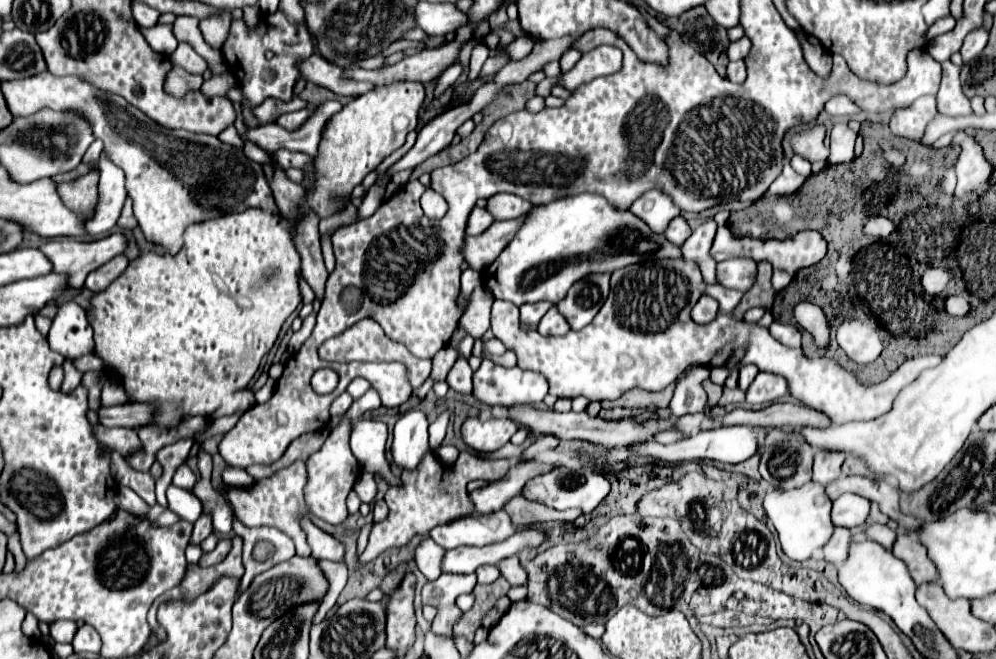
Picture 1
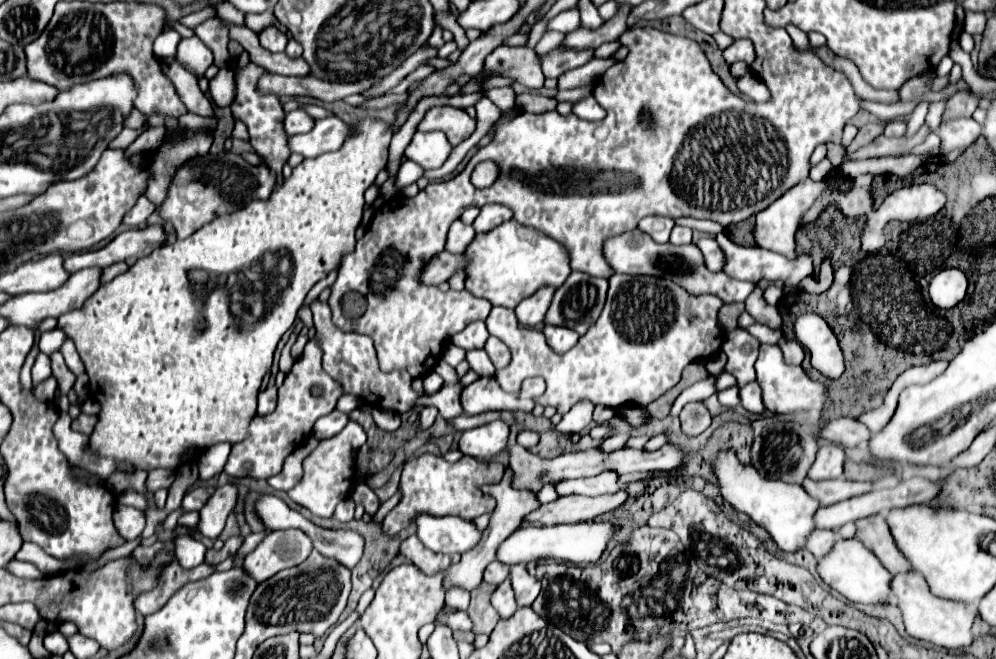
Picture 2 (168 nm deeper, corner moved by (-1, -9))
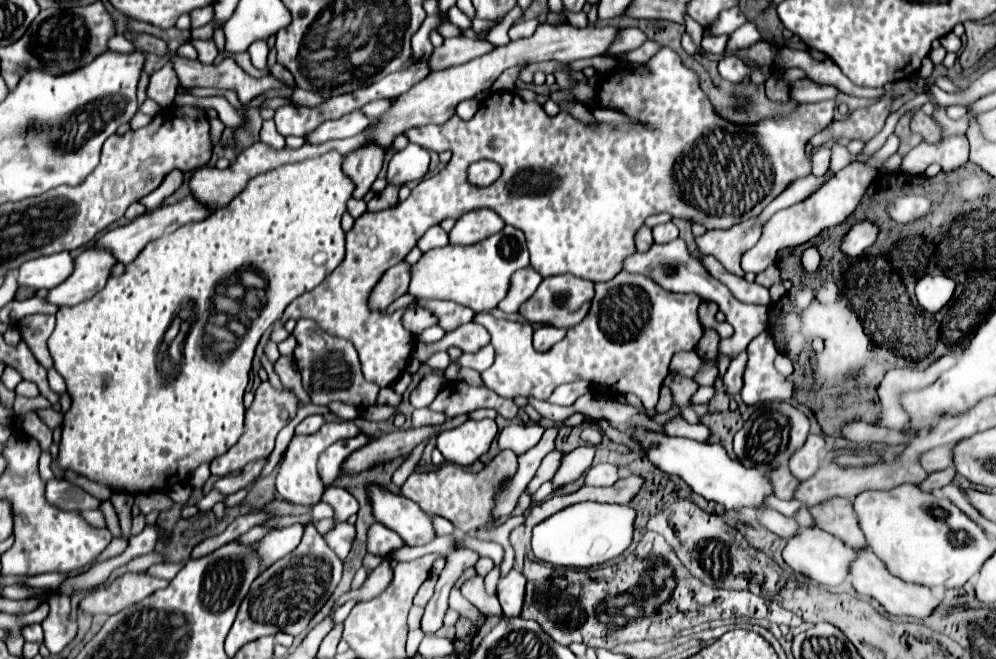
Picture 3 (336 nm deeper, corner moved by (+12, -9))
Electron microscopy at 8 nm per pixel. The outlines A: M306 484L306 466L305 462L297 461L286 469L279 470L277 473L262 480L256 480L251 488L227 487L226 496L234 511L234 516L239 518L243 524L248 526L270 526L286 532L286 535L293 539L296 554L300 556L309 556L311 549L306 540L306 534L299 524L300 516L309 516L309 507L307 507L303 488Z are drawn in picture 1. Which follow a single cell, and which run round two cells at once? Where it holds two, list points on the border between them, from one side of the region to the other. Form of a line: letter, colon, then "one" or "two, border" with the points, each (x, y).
A: one

